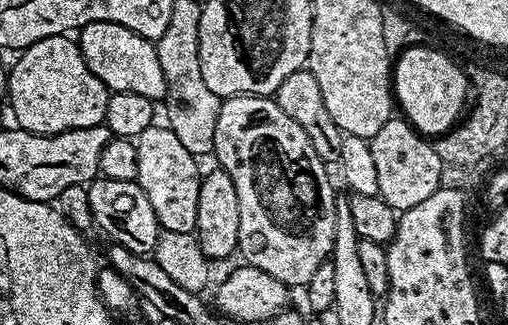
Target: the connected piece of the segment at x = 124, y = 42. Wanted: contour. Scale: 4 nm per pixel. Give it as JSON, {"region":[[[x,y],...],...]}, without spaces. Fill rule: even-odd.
{"region":[[[91,22],[79,32],[79,47],[87,66],[105,83],[110,92],[134,92],[143,94],[143,98],[154,102],[161,102],[165,99],[165,79],[163,78],[163,66],[159,66],[159,54],[154,41],[143,38],[127,26],[119,26],[115,22]]]}

